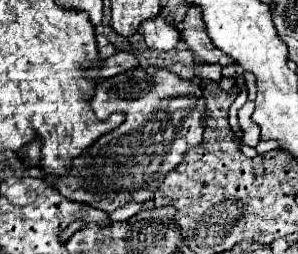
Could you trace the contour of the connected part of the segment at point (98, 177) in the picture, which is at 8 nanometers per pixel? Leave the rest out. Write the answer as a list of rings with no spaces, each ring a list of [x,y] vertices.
[[[137,68],[129,70],[127,74],[113,76],[109,80],[99,80],[97,88],[99,88],[97,92],[101,120],[109,118],[113,112],[123,112],[127,120],[113,132],[99,138],[91,148],[87,148],[85,154],[75,158],[69,174],[57,180],[57,188],[65,198],[89,204],[103,212],[113,212],[127,202],[149,202],[159,184],[163,182],[165,174],[173,170],[177,164],[181,164],[183,154],[191,146],[197,146],[201,142],[203,134],[201,114],[205,110],[205,98],[199,80],[181,80],[169,70],[159,68]]]

